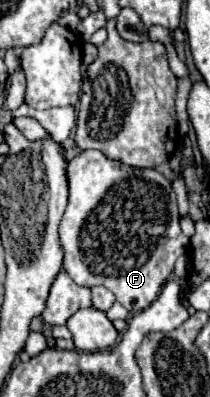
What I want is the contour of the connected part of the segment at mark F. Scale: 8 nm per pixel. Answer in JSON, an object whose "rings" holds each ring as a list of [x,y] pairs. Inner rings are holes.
{"rings":[[[84,150],[68,162],[68,184],[70,198],[60,222],[64,270],[76,284],[86,288],[104,286],[128,312],[142,312],[158,298],[162,284],[174,272],[176,260],[188,248],[188,238],[178,224],[176,194],[170,180],[156,170],[132,168],[106,158],[102,152]]]}

